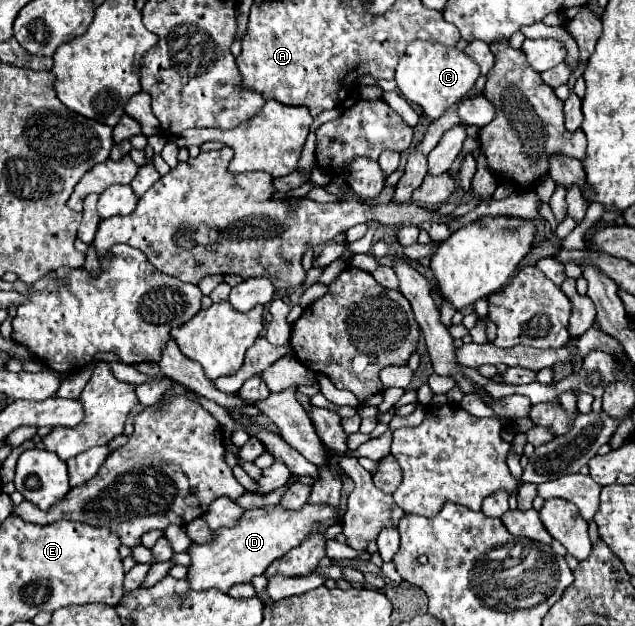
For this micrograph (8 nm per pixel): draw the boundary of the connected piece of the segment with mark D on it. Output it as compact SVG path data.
M306 504L300 510L286 510L278 506L262 506L256 510L246 510L242 520L234 528L216 530L216 540L212 544L192 544L188 554L192 556L192 566L188 568L188 584L194 590L218 588L228 592L236 584L250 582L252 576L264 574L264 570L288 550L300 546L306 536L324 532L326 528L340 522L338 510L330 504Z

